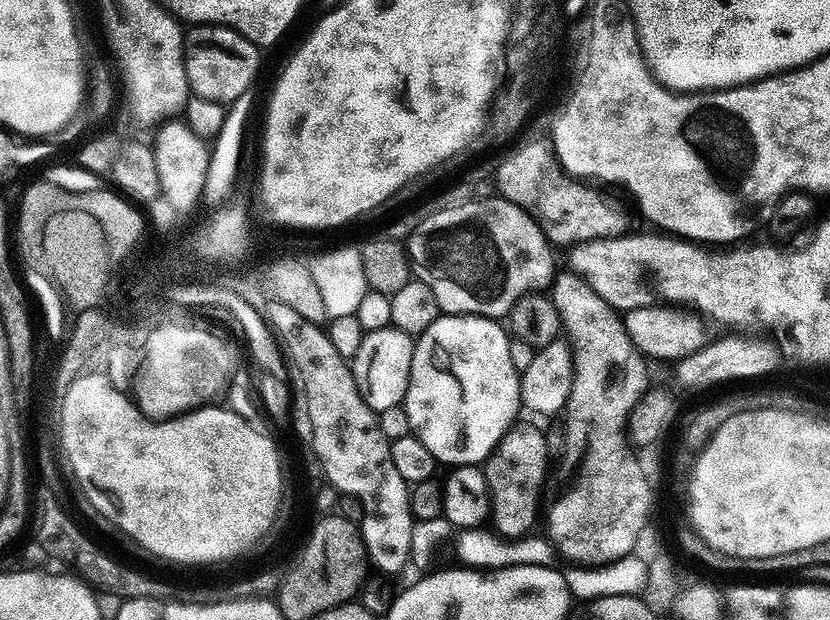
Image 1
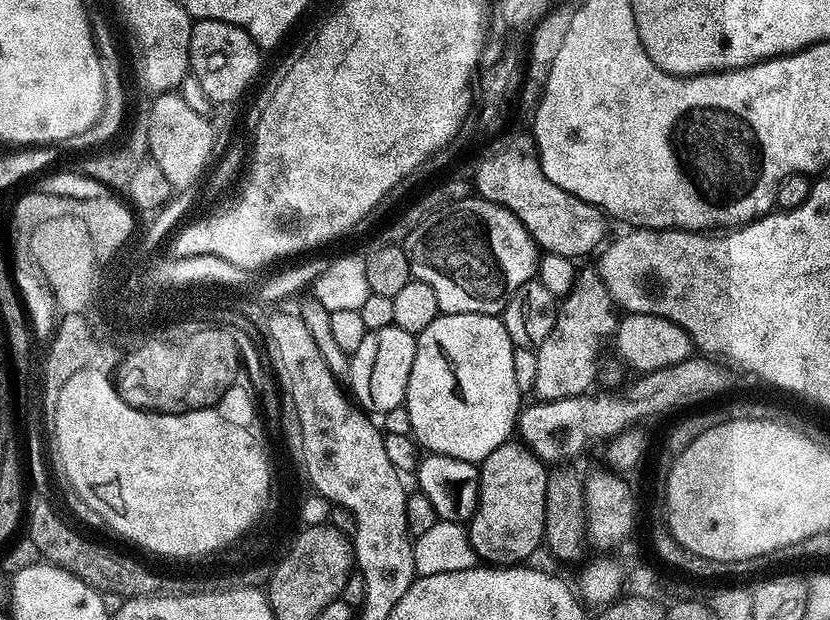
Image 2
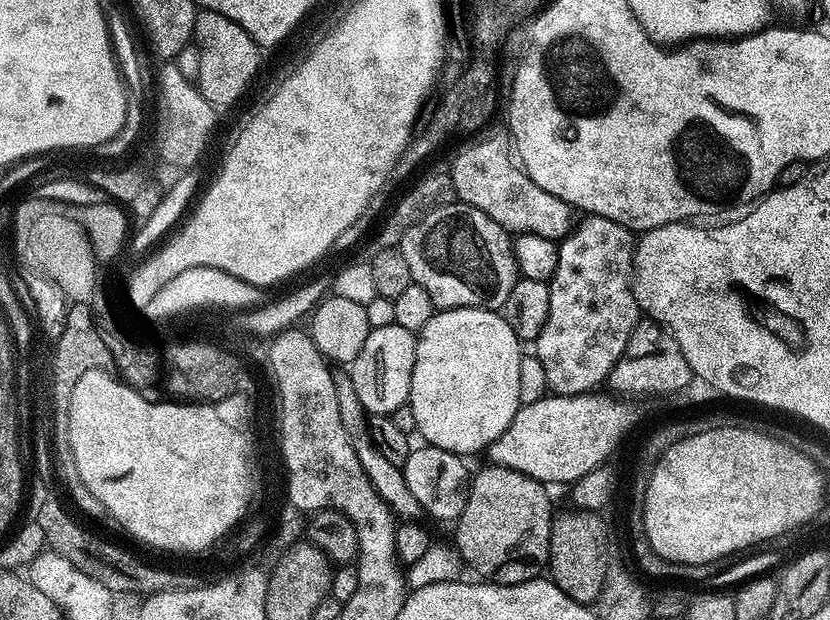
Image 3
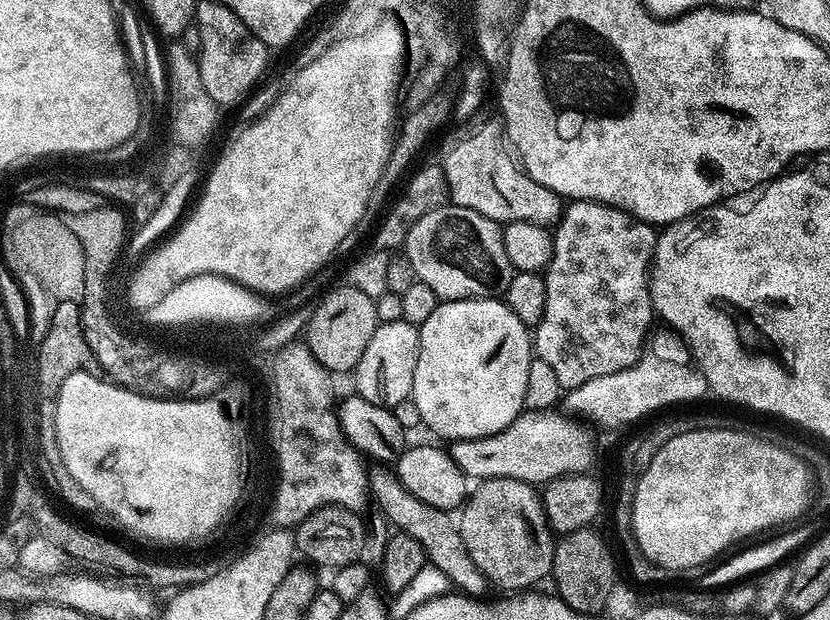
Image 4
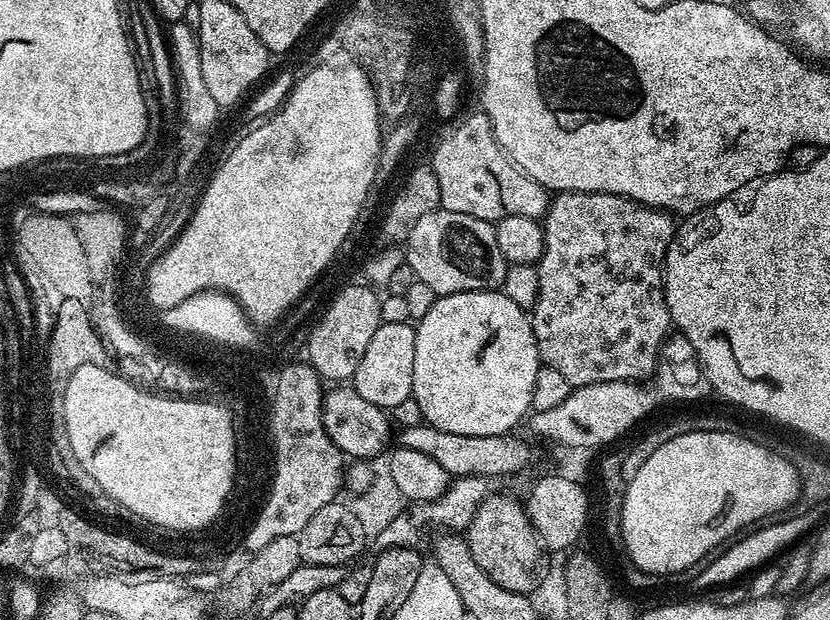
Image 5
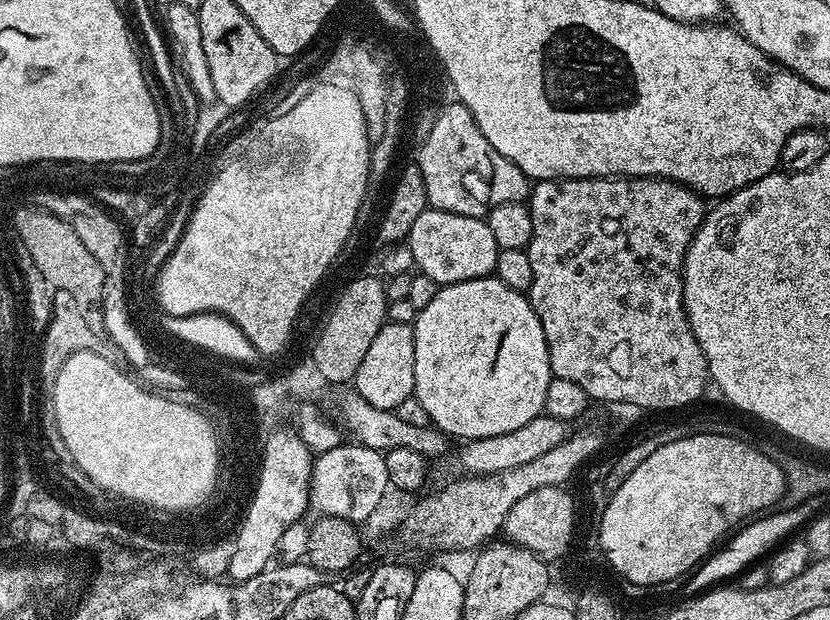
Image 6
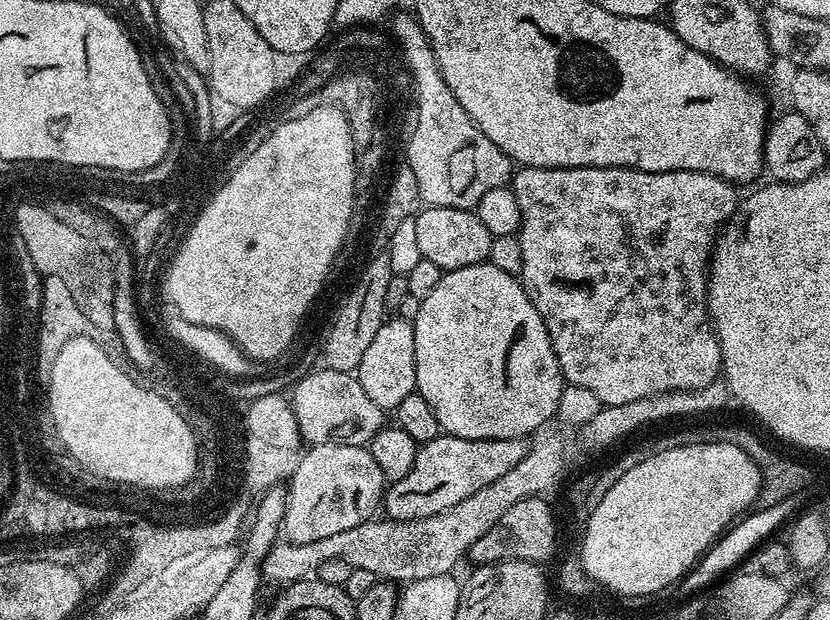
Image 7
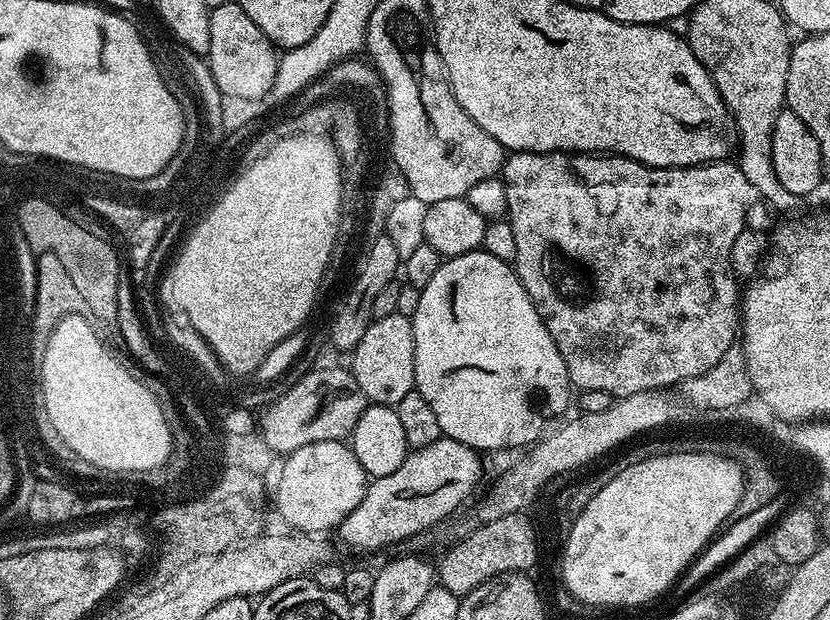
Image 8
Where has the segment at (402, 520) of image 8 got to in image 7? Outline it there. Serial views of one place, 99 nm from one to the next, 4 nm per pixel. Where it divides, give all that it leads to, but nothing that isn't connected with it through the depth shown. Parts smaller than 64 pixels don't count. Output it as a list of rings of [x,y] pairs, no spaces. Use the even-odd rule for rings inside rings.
[[[441,434],[417,447],[414,466],[410,466],[406,478],[387,485],[382,497],[383,515],[389,520],[420,519],[448,510],[509,473],[526,456],[529,447],[524,438],[475,440]]]

